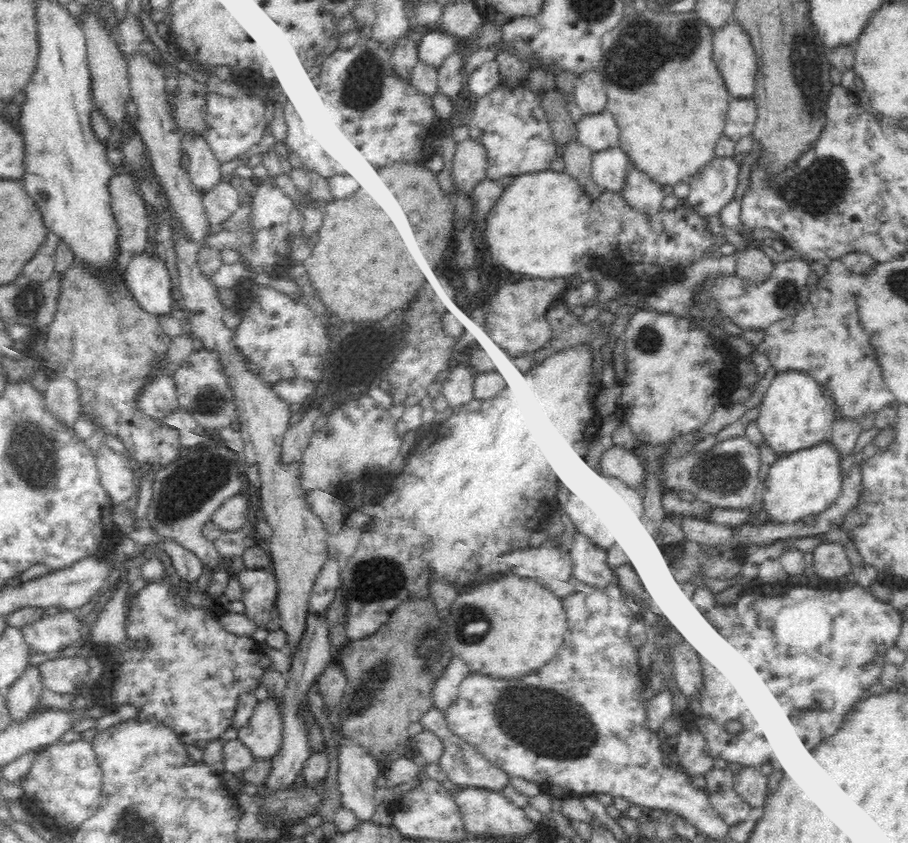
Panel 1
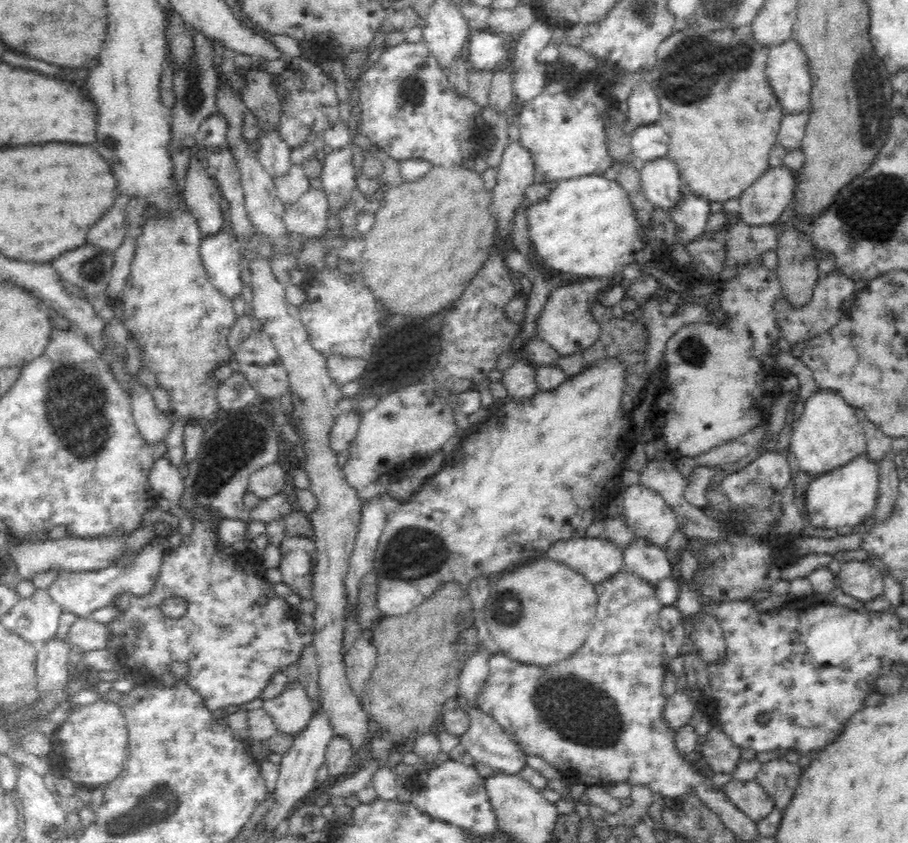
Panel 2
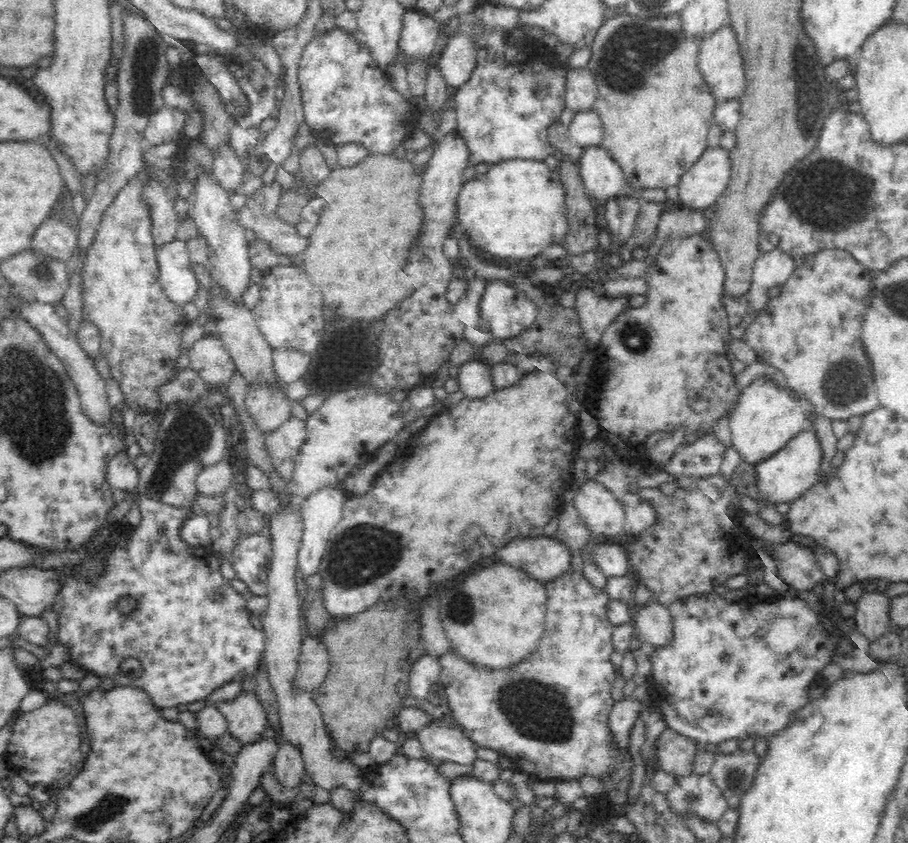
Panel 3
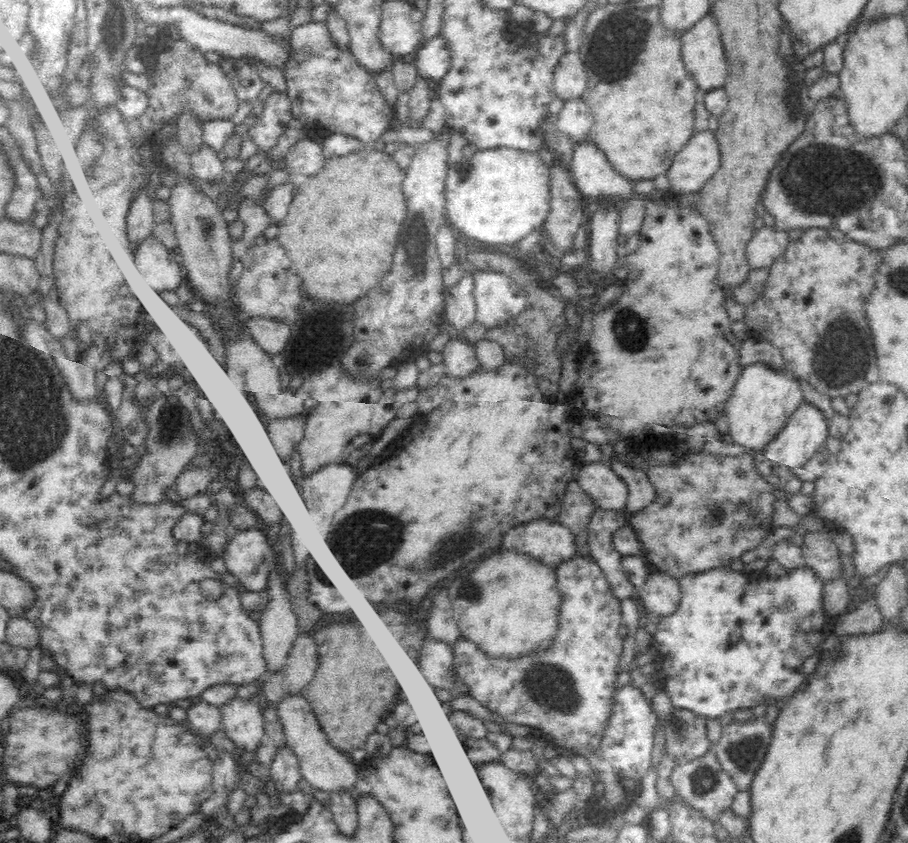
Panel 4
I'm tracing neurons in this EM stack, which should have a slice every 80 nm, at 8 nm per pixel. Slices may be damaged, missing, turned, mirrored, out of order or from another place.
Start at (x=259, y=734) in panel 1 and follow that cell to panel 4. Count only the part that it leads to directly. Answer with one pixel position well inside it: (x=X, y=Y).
(x=242, y=719)

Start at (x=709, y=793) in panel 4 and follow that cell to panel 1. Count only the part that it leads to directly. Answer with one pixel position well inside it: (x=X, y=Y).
(x=734, y=809)

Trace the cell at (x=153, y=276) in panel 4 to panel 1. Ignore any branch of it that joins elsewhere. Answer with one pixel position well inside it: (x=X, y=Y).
(x=148, y=281)

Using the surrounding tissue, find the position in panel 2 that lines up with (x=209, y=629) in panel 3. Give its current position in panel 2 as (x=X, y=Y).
(x=257, y=631)

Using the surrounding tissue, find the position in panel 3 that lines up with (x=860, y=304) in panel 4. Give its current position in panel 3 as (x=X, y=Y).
(x=867, y=325)

